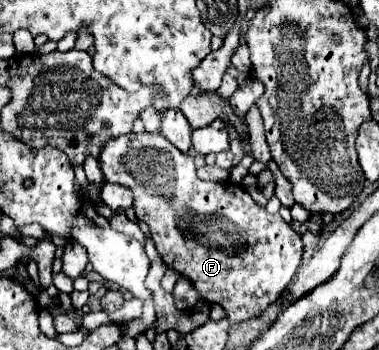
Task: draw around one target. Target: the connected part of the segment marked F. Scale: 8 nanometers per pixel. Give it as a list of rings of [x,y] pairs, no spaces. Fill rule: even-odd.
[[[144,131],[112,137],[106,141],[98,163],[108,183],[120,183],[134,191],[134,211],[138,219],[150,227],[150,235],[162,261],[190,279],[206,303],[222,305],[230,323],[250,321],[262,315],[292,281],[304,249],[300,235],[282,217],[270,217],[264,207],[256,205],[242,185],[198,179],[194,159],[180,153],[170,141],[164,141],[160,133]],[[236,225],[244,231],[244,239],[238,235]]]

